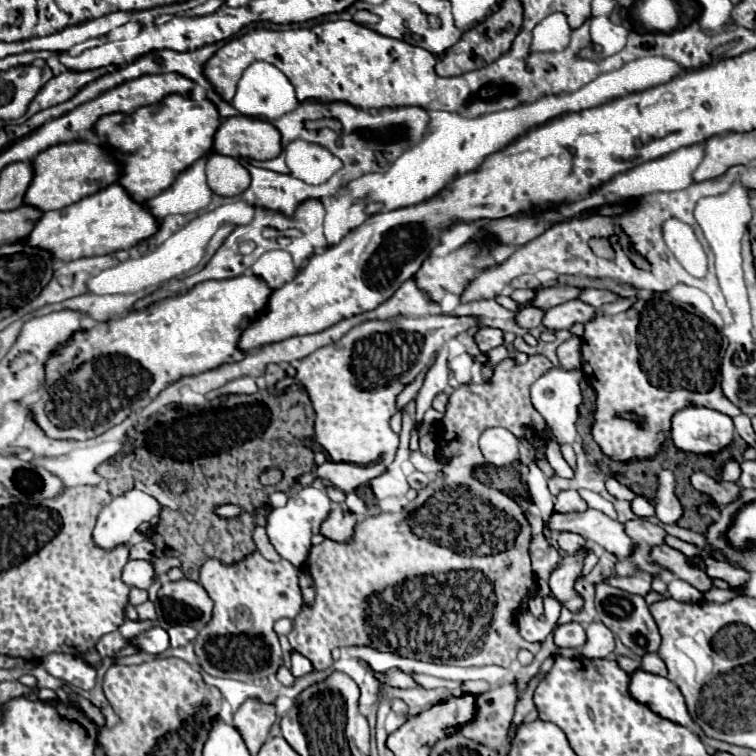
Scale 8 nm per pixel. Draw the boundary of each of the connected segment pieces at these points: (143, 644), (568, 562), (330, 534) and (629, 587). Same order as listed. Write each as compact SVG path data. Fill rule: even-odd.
M152 627L152 629L148 629L146 633L142 633L142 635L138 635L136 639L132 639L132 643L134 643L136 647L140 647L142 651L146 651L146 653L158 655L158 653L162 653L162 651L166 651L166 649L170 647L170 637L168 637L166 629L162 629L162 627Z
M566 557L558 563L558 567L550 573L548 579L554 597L560 603L564 603L570 611L578 611L582 607L582 599L574 591L574 583L580 577L580 573L582 573L582 565L576 559Z
M334 505L326 521L320 525L320 533L332 541L348 541L356 525L354 513L346 505Z
M614 575L614 577L608 577L606 583L608 585L616 585L620 589L624 589L624 591L638 593L642 597L652 591L652 585L650 585L648 577L642 577L642 575L634 575L634 577L618 577L618 575Z

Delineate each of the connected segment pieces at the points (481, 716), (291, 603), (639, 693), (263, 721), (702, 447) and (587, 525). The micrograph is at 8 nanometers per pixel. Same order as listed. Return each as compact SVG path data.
M512 681L480 693L480 711L476 713L476 723L468 723L462 733L488 749L506 753L506 741L516 701L518 691Z
M258 551L248 555L244 563L224 567L216 559L208 559L200 571L200 585L214 601L212 619L198 633L194 647L200 667L214 675L236 681L254 681L274 675L282 665L282 651L274 633L274 623L282 617L296 617L302 607L302 591L298 583L300 569L290 561L266 561Z
M636 669L630 675L628 691L630 691L632 699L646 705L656 715L660 715L672 723L684 725L684 727L688 727L692 723L684 697L670 679Z
M246 699L234 713L234 725L246 741L252 755L264 745L272 723L276 721L276 707L272 703L262 703L260 699Z
M684 407L672 417L674 445L690 453L718 453L734 439L732 419L706 407Z
M588 509L584 513L558 513L554 511L552 517L548 519L546 527L550 531L562 533L562 531L570 531L570 533L578 533L582 535L586 541L598 543L604 549L608 549L610 553L614 553L618 559L626 557L628 553L632 553L634 545L632 539L624 533L622 523L606 517L600 511Z

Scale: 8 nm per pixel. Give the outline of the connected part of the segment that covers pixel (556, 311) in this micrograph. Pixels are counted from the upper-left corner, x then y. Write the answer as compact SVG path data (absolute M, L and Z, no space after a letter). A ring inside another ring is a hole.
M572 299L568 303L562 303L562 305L548 309L544 313L542 325L548 331L562 331L562 329L570 329L574 323L590 321L594 317L594 313L596 313L594 307L582 303L580 299Z

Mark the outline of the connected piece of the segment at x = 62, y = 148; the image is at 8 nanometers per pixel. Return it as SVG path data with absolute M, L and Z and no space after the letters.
M78 141L60 143L38 153L32 159L32 181L24 193L24 205L36 207L40 211L68 207L116 183L118 175L120 175L120 165L104 151L104 147Z

